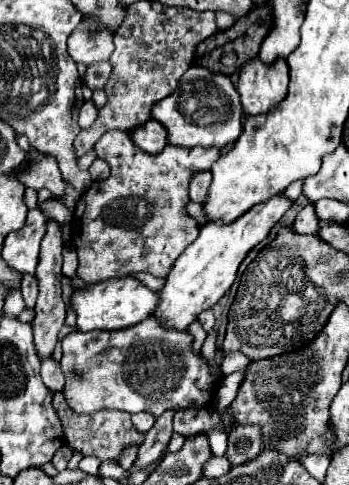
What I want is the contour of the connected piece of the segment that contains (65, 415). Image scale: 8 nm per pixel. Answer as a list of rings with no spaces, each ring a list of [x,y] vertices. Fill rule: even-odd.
[[[56,392],[54,394],[54,410],[62,422],[62,430],[64,430],[64,438],[66,442],[82,452],[82,456],[96,456],[100,460],[116,460],[122,450],[130,448],[130,446],[140,446],[144,432],[138,432],[134,428],[134,424],[130,422],[130,414],[122,412],[122,410],[104,410],[104,412],[94,412],[94,414],[74,414],[70,410],[70,406],[64,402],[64,394]]]

